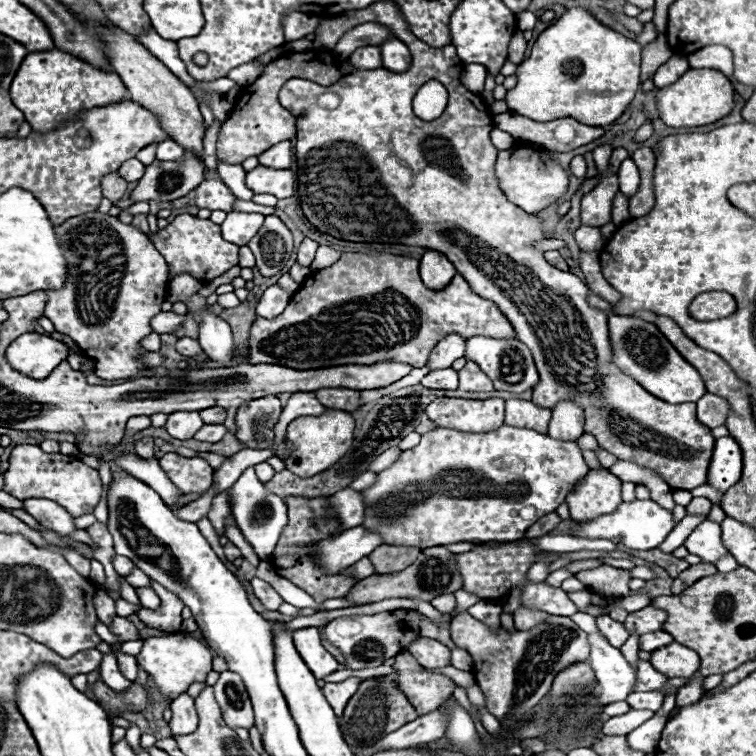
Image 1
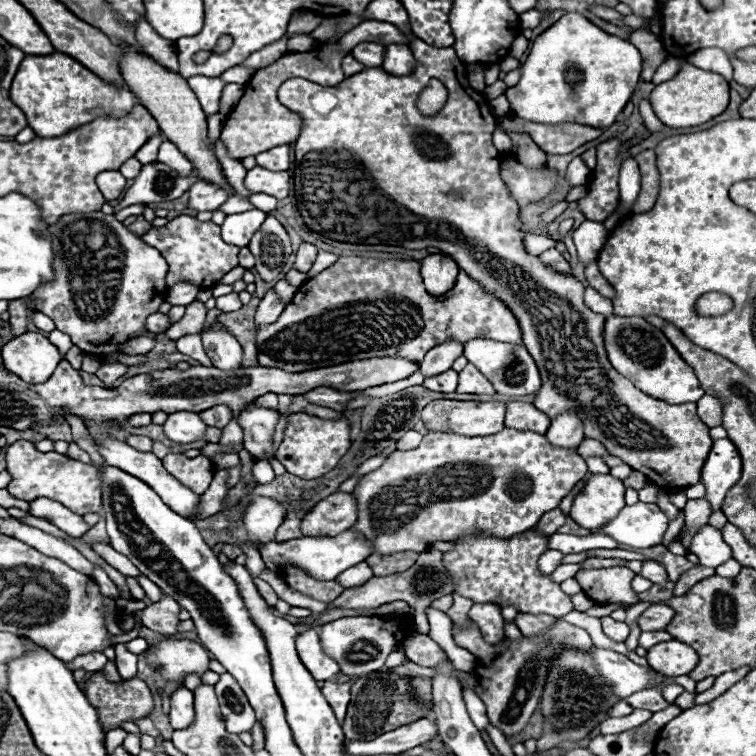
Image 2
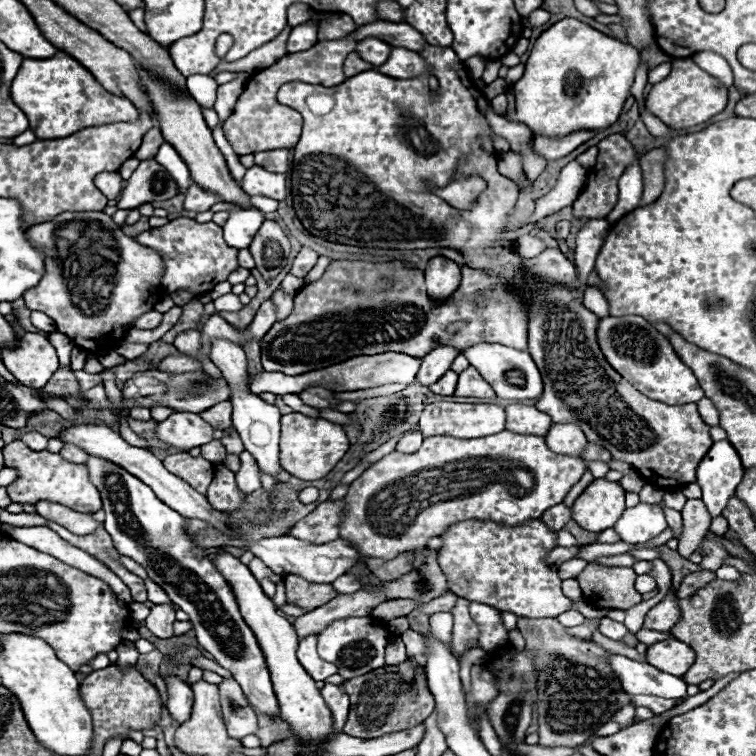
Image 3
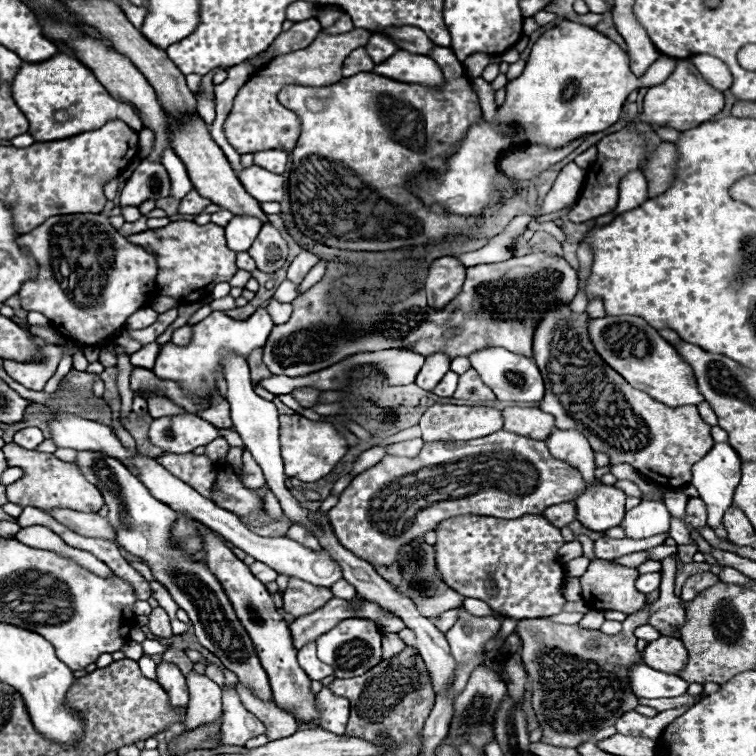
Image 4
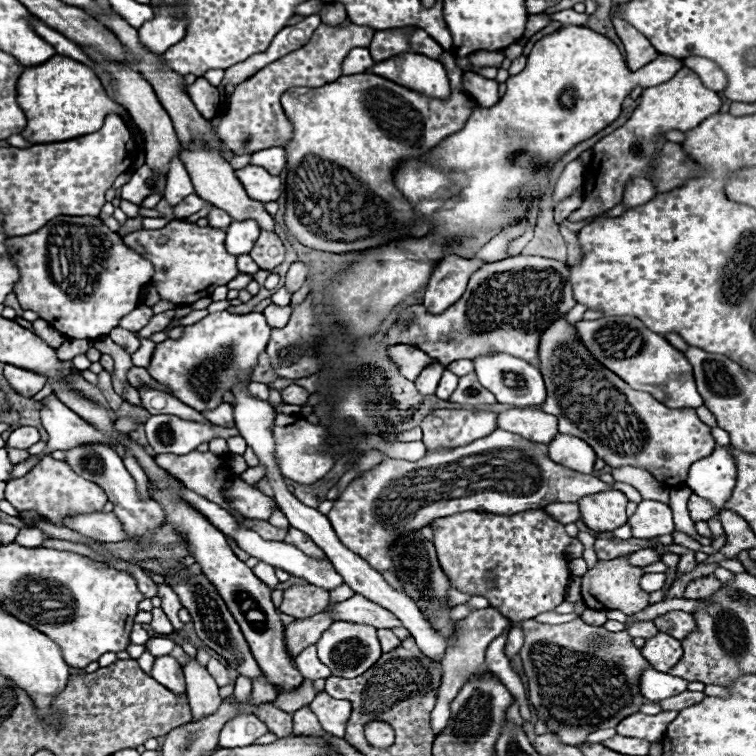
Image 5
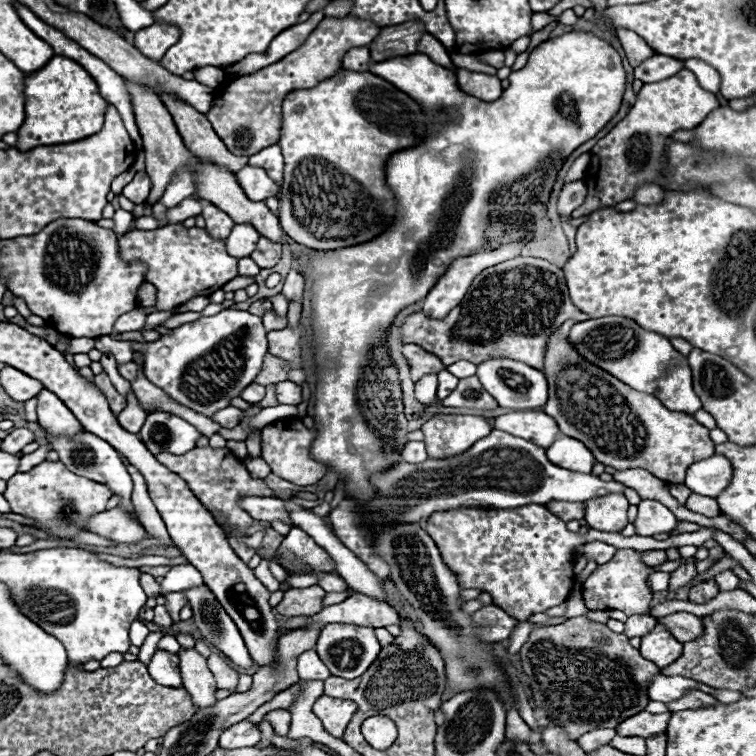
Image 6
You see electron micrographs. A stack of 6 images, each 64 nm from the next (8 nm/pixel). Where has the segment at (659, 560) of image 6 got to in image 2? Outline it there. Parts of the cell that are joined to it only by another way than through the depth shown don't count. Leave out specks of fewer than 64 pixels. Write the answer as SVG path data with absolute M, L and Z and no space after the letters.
M588 558L584 562L580 562L582 568L610 568L610 566L624 566L628 560L620 560L620 558Z

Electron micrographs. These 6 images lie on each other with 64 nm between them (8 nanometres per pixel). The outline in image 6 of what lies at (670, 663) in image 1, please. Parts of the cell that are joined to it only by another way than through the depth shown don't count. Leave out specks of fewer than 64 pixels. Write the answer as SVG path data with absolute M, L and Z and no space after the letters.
M656 622L656 626L646 636L642 636L640 654L646 660L654 662L658 668L664 668L680 658L682 642L678 642L666 628L662 628L660 622Z

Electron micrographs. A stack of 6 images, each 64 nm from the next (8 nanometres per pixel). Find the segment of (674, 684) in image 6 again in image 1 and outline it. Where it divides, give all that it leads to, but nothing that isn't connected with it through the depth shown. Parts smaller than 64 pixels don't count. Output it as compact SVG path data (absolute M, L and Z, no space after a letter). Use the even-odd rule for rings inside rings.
M590 634L590 666L594 668L602 686L600 704L606 706L616 700L624 700L634 692L638 670L626 662L618 648L610 646L604 634ZM668 694L664 698L664 708L658 710L654 714L654 718L648 720L648 724L644 722L642 726L638 726L636 730L632 730L628 734L628 744L636 750L642 750L642 752L654 752L656 750L656 744L658 744L658 738L660 738L660 732L666 724L666 714L676 706L676 696L674 694Z

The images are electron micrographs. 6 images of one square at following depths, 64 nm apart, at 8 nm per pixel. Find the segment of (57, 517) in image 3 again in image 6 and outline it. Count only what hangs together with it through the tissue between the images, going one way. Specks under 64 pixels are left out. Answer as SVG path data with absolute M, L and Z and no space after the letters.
M122 506L100 512L88 520L88 530L120 544L136 544L148 538L144 526Z

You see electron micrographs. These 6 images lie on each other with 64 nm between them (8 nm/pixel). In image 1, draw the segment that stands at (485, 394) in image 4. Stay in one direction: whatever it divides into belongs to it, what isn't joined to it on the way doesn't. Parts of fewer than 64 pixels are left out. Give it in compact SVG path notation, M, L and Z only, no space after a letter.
M466 362L466 366L460 370L460 388L462 392L492 392L494 386L490 382L490 378L474 364L474 362Z

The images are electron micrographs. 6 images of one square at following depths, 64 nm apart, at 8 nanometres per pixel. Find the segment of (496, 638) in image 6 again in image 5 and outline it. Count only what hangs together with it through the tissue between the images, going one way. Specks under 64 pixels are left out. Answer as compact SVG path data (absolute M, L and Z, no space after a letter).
M492 606L490 608L484 608L484 610L474 610L464 620L460 620L458 630L456 630L454 638L450 640L450 646L448 646L444 658L442 658L444 676L442 676L442 686L438 690L438 702L436 702L436 708L432 710L432 718L430 718L432 728L434 728L436 734L440 734L442 728L446 726L446 722L450 718L450 702L454 700L454 696L464 686L466 676L472 674L474 670L478 670L478 666L484 662L484 650L488 648L488 644L494 638L498 638L500 634L504 634L504 630L508 626L510 626L510 620L504 614L500 614L498 610L494 610Z

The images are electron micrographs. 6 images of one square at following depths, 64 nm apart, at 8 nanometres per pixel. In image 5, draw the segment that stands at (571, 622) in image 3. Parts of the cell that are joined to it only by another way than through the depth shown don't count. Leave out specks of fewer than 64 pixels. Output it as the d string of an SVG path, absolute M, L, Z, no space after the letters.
M545 612L540 614L540 616L536 616L534 620L536 620L536 622L542 622L542 624L564 624L564 622L570 622L570 620L574 620L574 618L578 618L578 616L576 616L576 614Z

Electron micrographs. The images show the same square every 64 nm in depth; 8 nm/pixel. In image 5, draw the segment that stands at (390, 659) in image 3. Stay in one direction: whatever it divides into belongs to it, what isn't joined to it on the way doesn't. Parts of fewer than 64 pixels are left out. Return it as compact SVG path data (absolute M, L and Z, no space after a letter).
M378 629L378 638L381 644L382 653L390 652L400 646L400 640L389 629Z

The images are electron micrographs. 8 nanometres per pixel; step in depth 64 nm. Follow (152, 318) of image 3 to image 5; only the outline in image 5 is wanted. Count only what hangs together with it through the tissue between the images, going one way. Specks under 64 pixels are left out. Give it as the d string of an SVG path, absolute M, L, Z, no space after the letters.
M138 306L136 310L132 310L130 314L126 314L122 320L120 320L120 328L124 328L124 330L130 330L130 332L138 332L138 330L142 330L146 324L148 324L148 320L152 318L152 308L150 306Z

